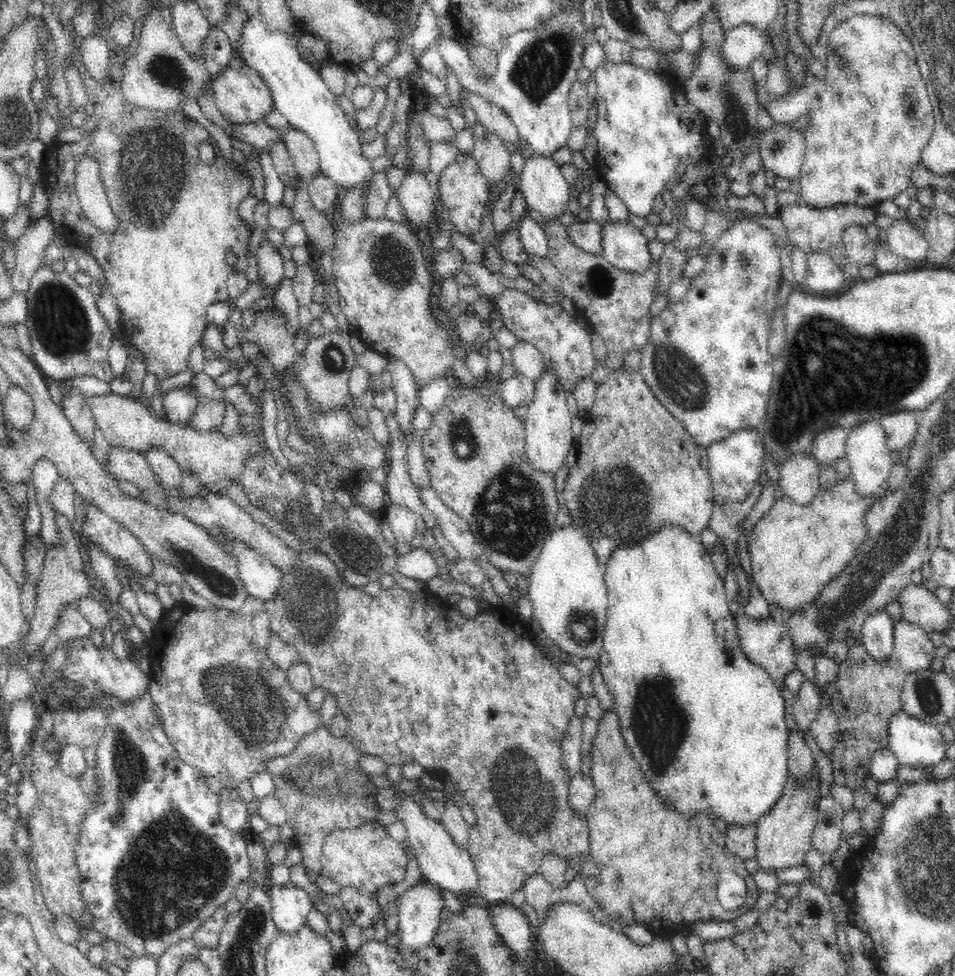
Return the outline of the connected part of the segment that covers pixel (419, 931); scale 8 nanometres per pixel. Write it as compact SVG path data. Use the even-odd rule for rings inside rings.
M425 882L412 886L399 896L398 899L397 905L400 919L398 942L400 944L398 944L397 953L405 960L410 954L418 954L420 950L424 950L434 939L444 903L441 899L439 888L433 886L433 884L425 884Z

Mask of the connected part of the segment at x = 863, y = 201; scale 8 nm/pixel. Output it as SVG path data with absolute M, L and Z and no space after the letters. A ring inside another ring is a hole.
M860 14L841 22L828 37L828 44L825 46L825 72L822 75L808 75L802 77L803 81L800 84L796 95L787 95L784 97L774 97L770 94L767 87L767 68L768 63L760 57L751 65L754 70L756 81L756 94L760 105L767 106L772 118L776 123L784 123L791 125L796 122L800 116L810 114L809 126L804 126L804 162L801 170L801 175L797 186L801 196L804 198L805 205L812 206L818 209L832 208L838 205L854 205L858 207L877 208L886 200L899 200L904 197L906 188L911 185L910 176L912 176L912 168L916 164L923 164L923 150L928 144L935 127L935 116L933 115L933 106L929 94L926 94L926 86L924 80L920 76L918 64L916 64L916 48L912 46L911 39L904 34L902 27L896 26L889 18L872 16L870 14Z

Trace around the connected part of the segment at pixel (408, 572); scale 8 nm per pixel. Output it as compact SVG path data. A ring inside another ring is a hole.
M420 546L398 556L397 566L397 572L415 581L427 582L440 574L440 566L434 560L431 550Z

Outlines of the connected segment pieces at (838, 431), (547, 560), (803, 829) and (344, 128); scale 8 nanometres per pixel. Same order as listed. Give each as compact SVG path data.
M827 427L814 436L809 450L818 465L828 465L845 457L848 434L848 429Z
M570 523L548 534L532 564L526 594L533 604L533 617L554 645L568 655L597 660L607 621L607 586L605 567L600 566L584 528Z
M816 777L805 785L788 778L782 796L768 814L758 819L756 827L756 860L758 870L765 873L779 873L782 868L800 866L810 850L812 833L817 822L817 806L822 796L819 793L820 779Z
M254 11L247 14L240 30L236 57L262 77L271 90L275 108L290 121L292 128L305 132L314 141L322 173L345 190L356 184L368 186L374 174L371 161L363 154L358 139L359 130L351 117L340 108L336 96L322 81L320 74L300 58L293 39L283 30L268 30L262 16Z

